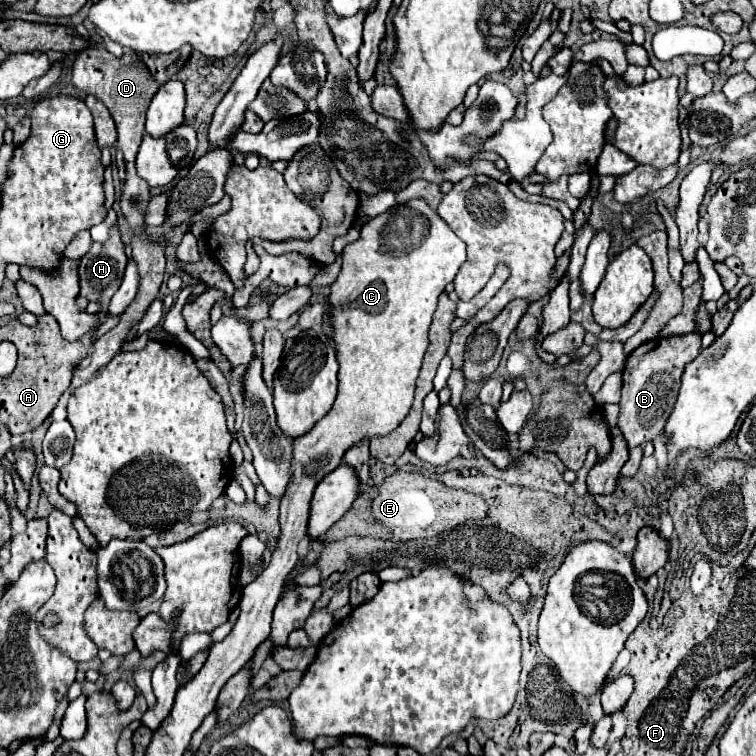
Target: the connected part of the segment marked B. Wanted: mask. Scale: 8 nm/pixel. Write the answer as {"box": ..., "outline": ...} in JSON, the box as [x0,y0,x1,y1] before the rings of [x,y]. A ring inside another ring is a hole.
{"box":[619,332,701,448],"outline":[[[691,332],[683,336],[649,340],[647,344],[639,346],[631,356],[627,356],[623,368],[623,392],[619,402],[619,428],[623,430],[629,448],[641,446],[643,442],[649,442],[663,432],[665,422],[673,412],[677,400],[683,368],[697,358],[699,350],[701,336]]]}

